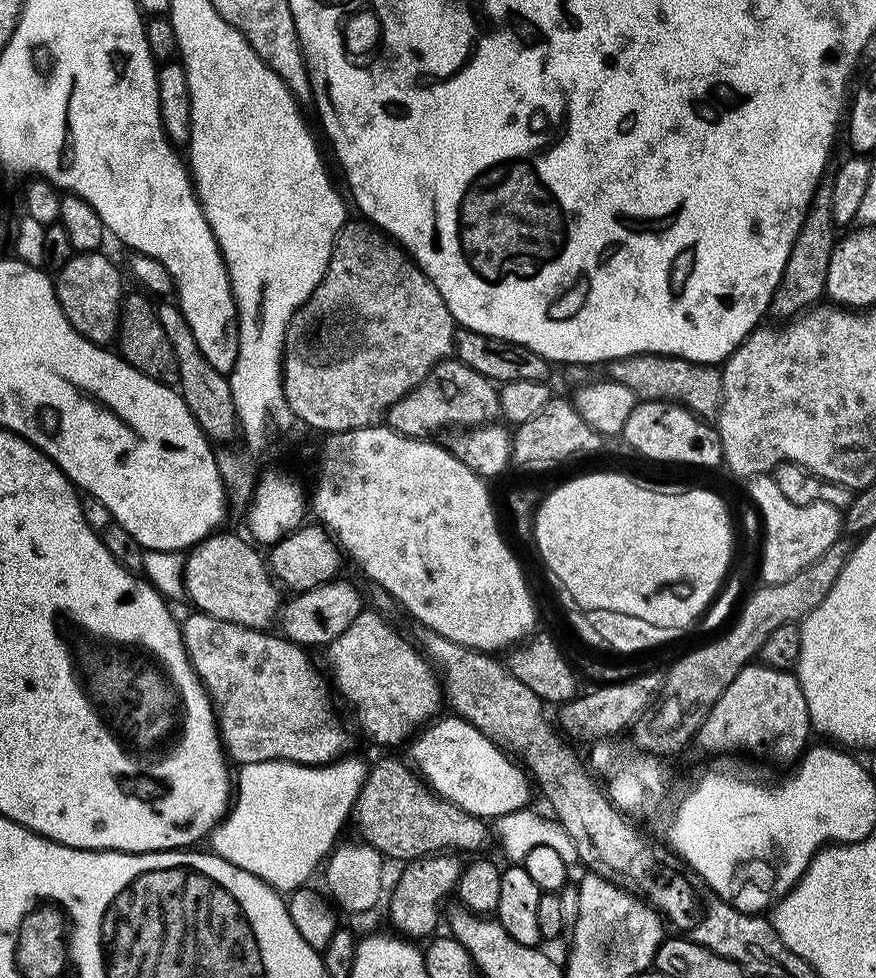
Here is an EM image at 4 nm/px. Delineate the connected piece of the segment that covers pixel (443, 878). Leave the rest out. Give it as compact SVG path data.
M451 851L438 852L430 856L407 861L388 899L388 914L393 926L400 930L403 937L416 940L418 936L431 937L437 931L436 923L440 920L440 907L447 896L451 897L460 881L462 860Z

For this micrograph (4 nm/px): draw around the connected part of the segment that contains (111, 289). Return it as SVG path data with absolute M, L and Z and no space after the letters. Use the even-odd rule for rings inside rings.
M84 252L60 268L54 278L56 297L67 320L88 341L101 346L115 339L119 329L120 305L123 301L122 276L104 252Z

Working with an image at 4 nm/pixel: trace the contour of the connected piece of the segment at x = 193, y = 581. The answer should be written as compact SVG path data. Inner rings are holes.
M217 530L200 543L192 545L190 551L184 556L184 596L192 599L195 611L205 612L214 618L222 618L222 622L234 622L247 628L269 627L268 623L275 621L280 615L282 588L268 570L265 557L260 556L251 548L253 545L247 539L235 536L232 532Z

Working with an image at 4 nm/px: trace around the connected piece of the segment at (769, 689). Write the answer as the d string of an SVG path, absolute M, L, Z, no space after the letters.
M753 662L722 690L722 698L714 702L694 740L708 752L764 751L770 759L791 765L804 755L810 744L808 735L813 732L806 694L802 694L795 671L783 672L766 663Z

